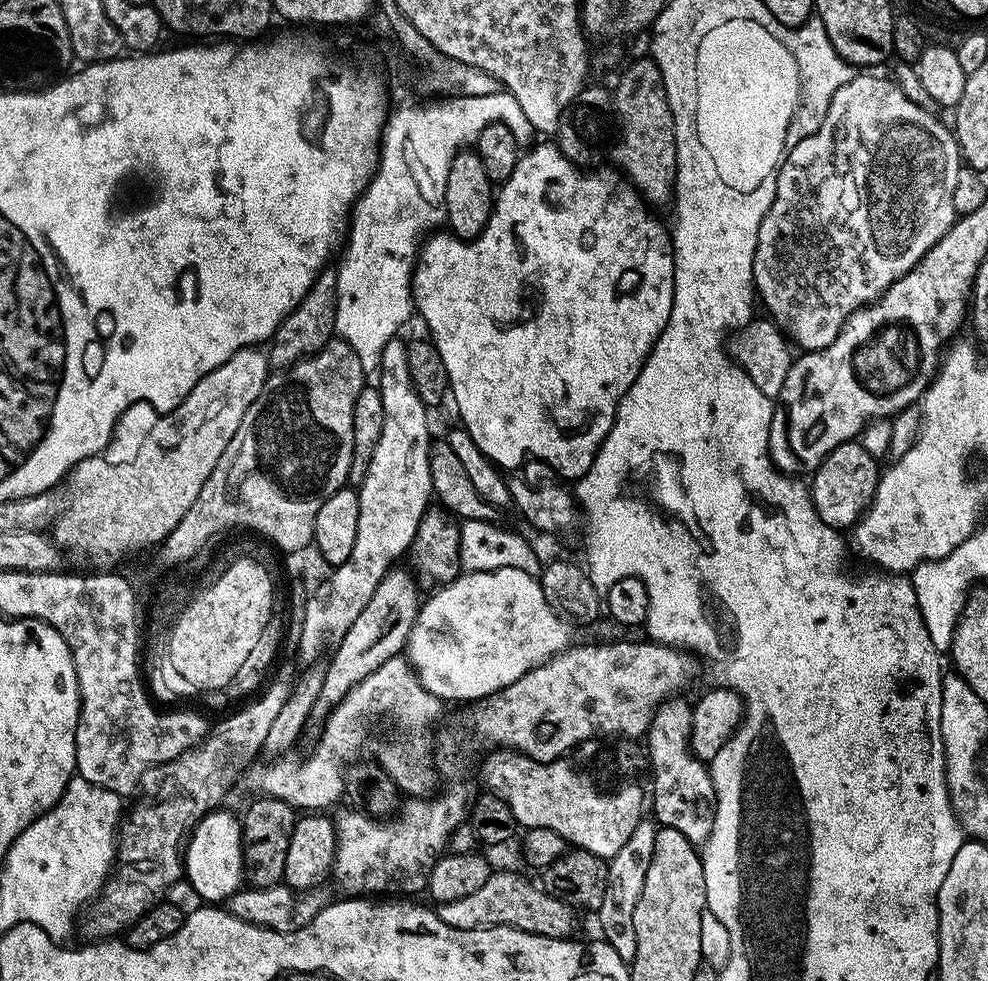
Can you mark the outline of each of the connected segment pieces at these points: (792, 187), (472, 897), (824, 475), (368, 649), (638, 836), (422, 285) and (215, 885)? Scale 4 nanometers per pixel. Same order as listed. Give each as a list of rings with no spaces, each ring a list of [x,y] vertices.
[[[876,74],[853,75],[846,86],[842,86],[830,98],[830,110],[826,110],[826,118],[822,118],[822,126],[814,130],[798,146],[788,151],[788,157],[782,162],[778,174],[778,186],[774,194],[774,202],[770,210],[766,210],[766,218],[762,218],[762,226],[758,226],[758,246],[754,250],[754,270],[752,283],[755,291],[764,299],[764,304],[769,308],[771,315],[787,330],[793,341],[801,344],[801,349],[817,352],[842,330],[848,321],[848,316],[859,308],[872,303],[877,296],[881,296],[898,278],[902,278],[910,271],[924,255],[934,247],[940,239],[952,229],[958,217],[954,210],[954,186],[958,183],[958,170],[962,167],[960,147],[956,144],[953,129],[948,128],[936,116],[931,116],[920,100],[911,100],[903,92],[895,79]]]
[[[493,871],[490,878],[474,894],[466,894],[466,898],[454,898],[454,902],[446,902],[438,908],[442,922],[446,926],[454,926],[458,930],[478,930],[494,926],[510,926],[518,930],[533,932],[551,940],[562,940],[573,935],[572,927],[577,927],[573,909],[558,898],[554,898],[543,887],[531,884],[524,876],[516,872]]]
[[[849,442],[838,446],[821,462],[820,467],[811,477],[810,491],[812,501],[822,518],[822,522],[826,522],[831,528],[837,530],[851,529],[855,525],[856,521],[863,516],[865,510],[872,504],[872,499],[876,493],[876,487],[882,475],[881,469],[879,467],[876,469],[876,464],[878,464],[877,457],[871,456],[858,442]]]
[[[400,566],[393,567],[391,572],[384,575],[382,582],[378,582],[374,598],[366,602],[354,626],[350,626],[350,630],[346,630],[346,634],[335,645],[336,653],[324,668],[322,690],[318,694],[318,702],[314,702],[313,717],[327,717],[336,704],[346,698],[350,689],[362,682],[362,678],[374,674],[382,662],[390,662],[390,658],[401,655],[407,649],[410,630],[420,613],[420,591],[422,588],[415,575],[408,570],[403,572]]]
[[[641,818],[638,826],[634,826],[634,834],[622,845],[622,850],[612,856],[607,868],[606,889],[602,904],[596,910],[601,921],[604,939],[614,946],[618,956],[630,964],[637,953],[637,934],[634,927],[634,909],[641,897],[642,885],[649,870],[650,858],[654,854],[654,838],[658,831],[655,819]]]
[[[555,143],[538,144],[529,147],[521,155],[514,166],[514,174],[510,174],[510,178],[499,185],[492,213],[480,236],[475,240],[462,240],[452,235],[451,231],[440,230],[421,243],[412,273],[412,295],[415,311],[420,311],[428,327],[427,335],[446,366],[450,400],[456,403],[460,411],[459,423],[468,431],[470,438],[474,438],[474,446],[478,446],[484,457],[501,470],[519,469],[516,467],[527,458],[529,452],[534,459],[549,464],[558,475],[565,476],[560,478],[572,482],[590,470],[596,451],[616,421],[621,398],[626,390],[630,390],[634,378],[638,378],[646,358],[652,353],[653,346],[670,318],[676,267],[669,229],[664,229],[663,222],[647,212],[649,209],[644,197],[627,179],[619,175],[616,177],[612,172],[592,172],[587,176],[584,173],[587,171],[581,165],[567,160]]]
[[[217,810],[207,812],[192,827],[184,850],[184,876],[188,884],[198,890],[201,901],[226,902],[245,883],[244,875],[244,838],[242,824],[232,812]]]

